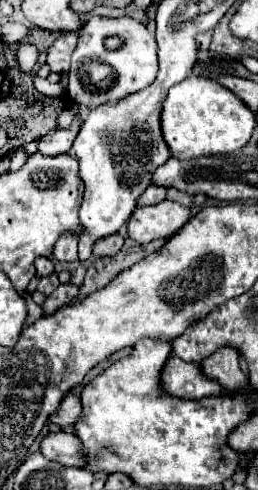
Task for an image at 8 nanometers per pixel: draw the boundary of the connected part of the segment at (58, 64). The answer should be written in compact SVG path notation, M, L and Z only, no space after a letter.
M61 34L51 44L51 48L47 50L47 64L51 72L57 72L57 74L69 72L69 62L75 46L77 46L77 34Z

